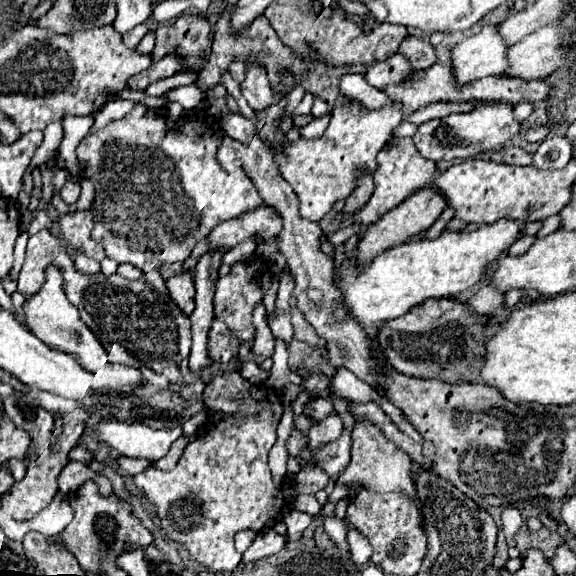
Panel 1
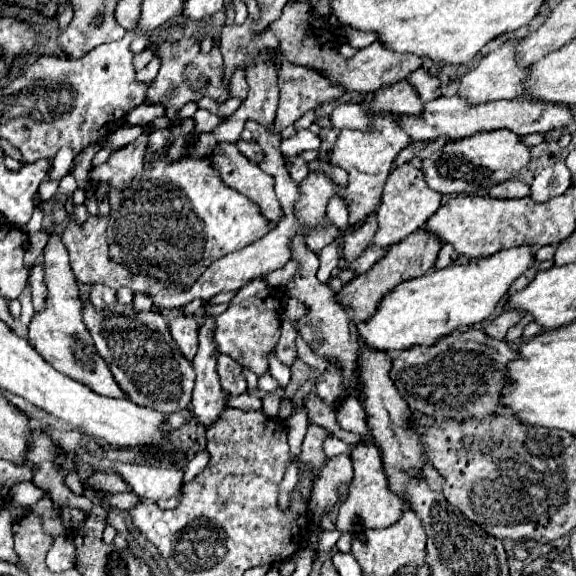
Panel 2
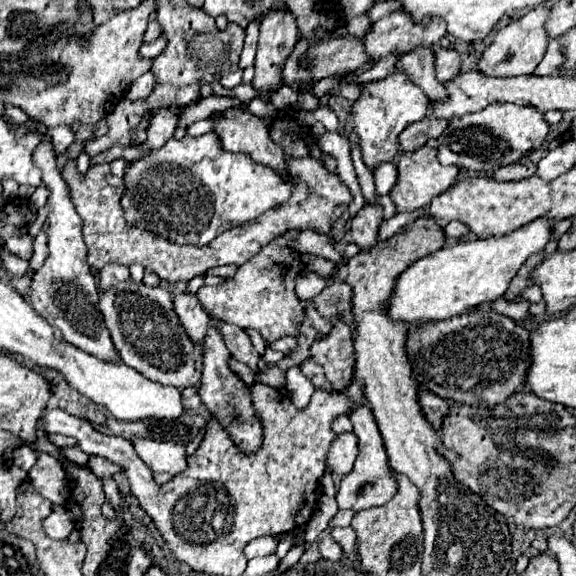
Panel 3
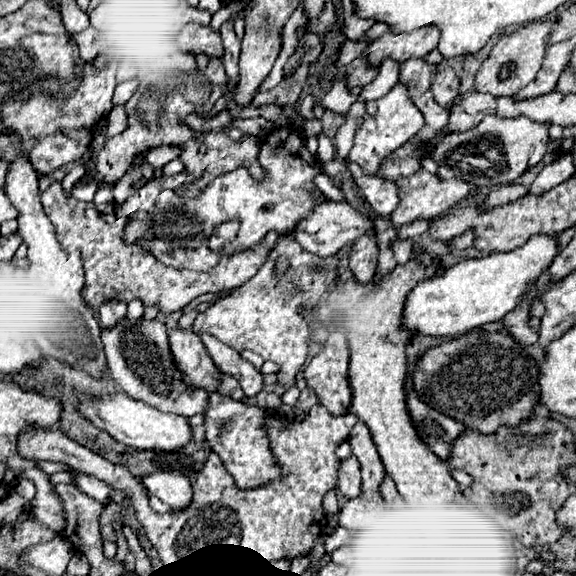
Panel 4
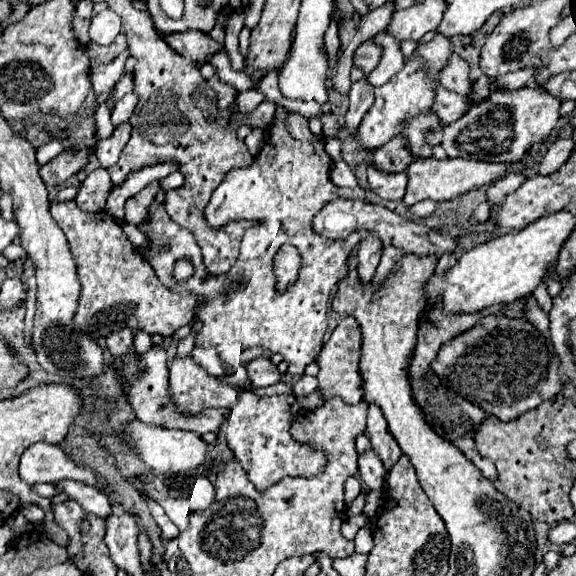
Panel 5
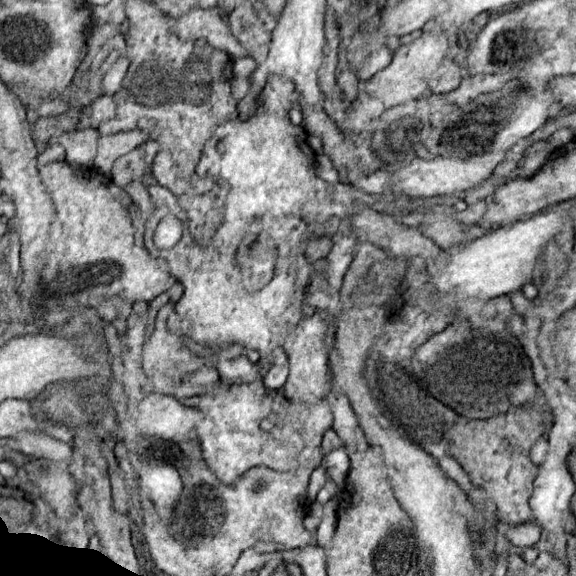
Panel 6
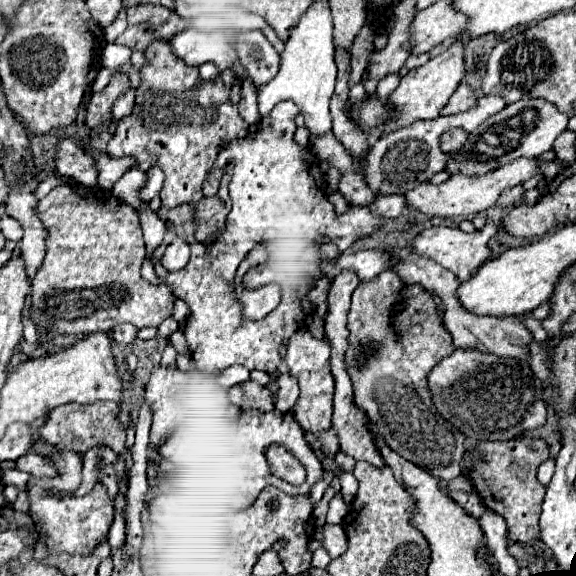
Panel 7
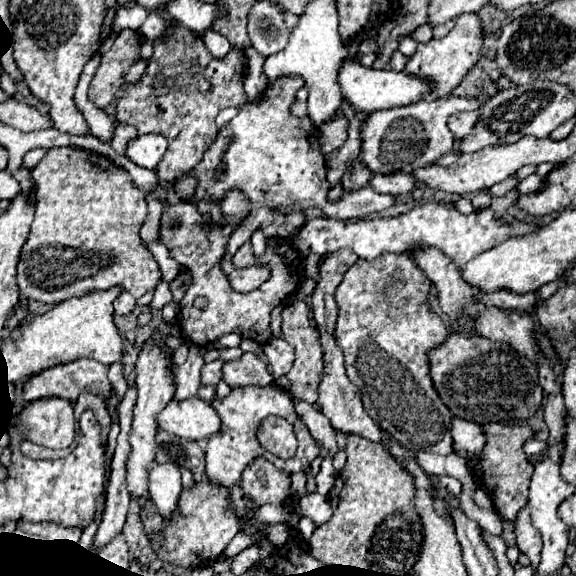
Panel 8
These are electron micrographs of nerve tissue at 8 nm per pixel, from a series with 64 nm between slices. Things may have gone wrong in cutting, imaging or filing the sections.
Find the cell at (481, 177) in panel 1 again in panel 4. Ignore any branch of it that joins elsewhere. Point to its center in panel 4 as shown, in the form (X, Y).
(507, 228)

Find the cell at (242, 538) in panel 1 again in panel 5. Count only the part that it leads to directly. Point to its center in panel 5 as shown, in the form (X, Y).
(292, 568)

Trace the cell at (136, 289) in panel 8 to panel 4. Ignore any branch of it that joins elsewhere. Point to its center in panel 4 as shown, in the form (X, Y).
(113, 272)

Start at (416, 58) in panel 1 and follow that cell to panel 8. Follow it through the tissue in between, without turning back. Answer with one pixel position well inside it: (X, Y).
(478, 85)

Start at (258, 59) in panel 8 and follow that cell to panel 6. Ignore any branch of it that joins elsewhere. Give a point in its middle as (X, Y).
(240, 84)

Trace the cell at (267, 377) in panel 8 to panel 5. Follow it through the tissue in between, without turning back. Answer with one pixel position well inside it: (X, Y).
(263, 373)

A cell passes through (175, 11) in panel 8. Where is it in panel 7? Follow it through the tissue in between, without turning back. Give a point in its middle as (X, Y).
(193, 46)

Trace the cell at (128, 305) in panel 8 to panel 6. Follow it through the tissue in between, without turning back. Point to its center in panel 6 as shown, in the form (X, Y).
(110, 308)

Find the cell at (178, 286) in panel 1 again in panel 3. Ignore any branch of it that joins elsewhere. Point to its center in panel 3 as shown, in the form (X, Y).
(194, 321)

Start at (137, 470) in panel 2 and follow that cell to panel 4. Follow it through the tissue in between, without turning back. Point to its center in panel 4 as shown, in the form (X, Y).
(176, 490)

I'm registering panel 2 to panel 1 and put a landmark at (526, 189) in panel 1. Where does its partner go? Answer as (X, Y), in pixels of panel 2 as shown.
(529, 219)

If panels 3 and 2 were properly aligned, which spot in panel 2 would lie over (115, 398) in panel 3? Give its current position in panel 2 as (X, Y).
(110, 430)

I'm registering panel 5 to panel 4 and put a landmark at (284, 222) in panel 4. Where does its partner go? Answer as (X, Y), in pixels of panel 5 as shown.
(292, 212)

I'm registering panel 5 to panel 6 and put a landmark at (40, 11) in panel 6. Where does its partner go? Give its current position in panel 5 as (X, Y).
(44, 54)

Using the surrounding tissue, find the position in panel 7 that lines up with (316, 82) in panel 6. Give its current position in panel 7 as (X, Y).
(324, 105)

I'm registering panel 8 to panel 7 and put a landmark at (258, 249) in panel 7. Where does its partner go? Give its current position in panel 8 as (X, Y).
(257, 220)

